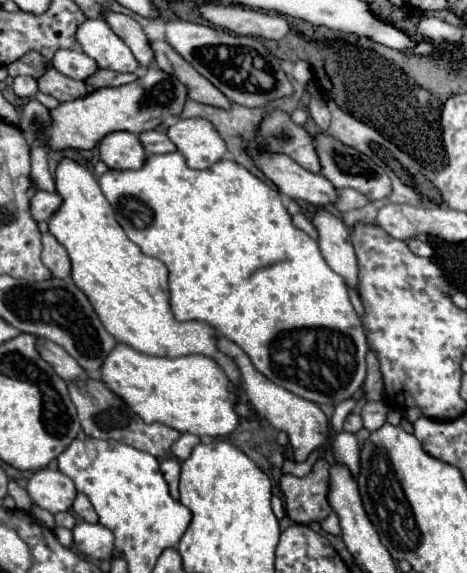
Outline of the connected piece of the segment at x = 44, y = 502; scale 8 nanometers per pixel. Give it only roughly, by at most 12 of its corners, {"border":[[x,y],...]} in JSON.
{"border":[[36,471],[26,489],[50,513],[70,511],[78,493],[70,477]]}

